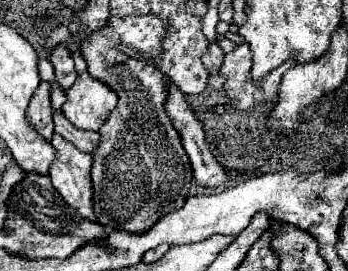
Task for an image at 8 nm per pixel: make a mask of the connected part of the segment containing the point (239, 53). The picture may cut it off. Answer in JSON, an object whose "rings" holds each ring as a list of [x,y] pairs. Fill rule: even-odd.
{"rings":[[[246,42],[236,46],[234,52],[224,56],[224,64],[220,68],[220,74],[226,78],[224,90],[228,96],[228,108],[244,112],[260,106],[270,106],[272,102],[278,100],[278,86],[282,74],[292,66],[294,62],[282,64],[280,68],[270,72],[262,84],[254,84],[250,78],[252,68],[250,46]]]}

